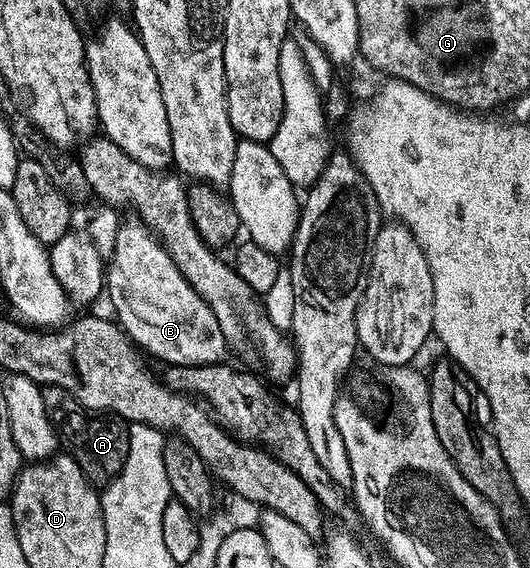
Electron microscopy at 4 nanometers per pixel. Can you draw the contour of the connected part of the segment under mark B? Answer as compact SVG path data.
M139 218L125 219L117 230L117 244L106 264L106 296L112 299L115 319L132 343L149 357L157 356L164 362L195 362L214 364L225 359L226 341L214 310L195 292L174 264L174 258L165 250L160 239Z

